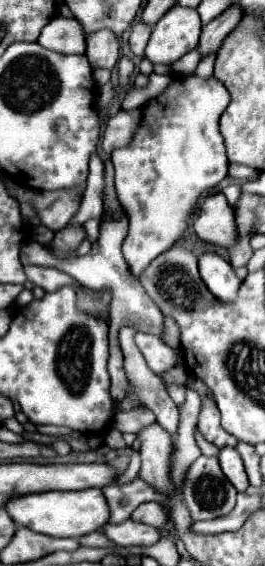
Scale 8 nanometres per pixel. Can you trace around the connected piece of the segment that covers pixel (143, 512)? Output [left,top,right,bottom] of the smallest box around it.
[132,502,168,528]

